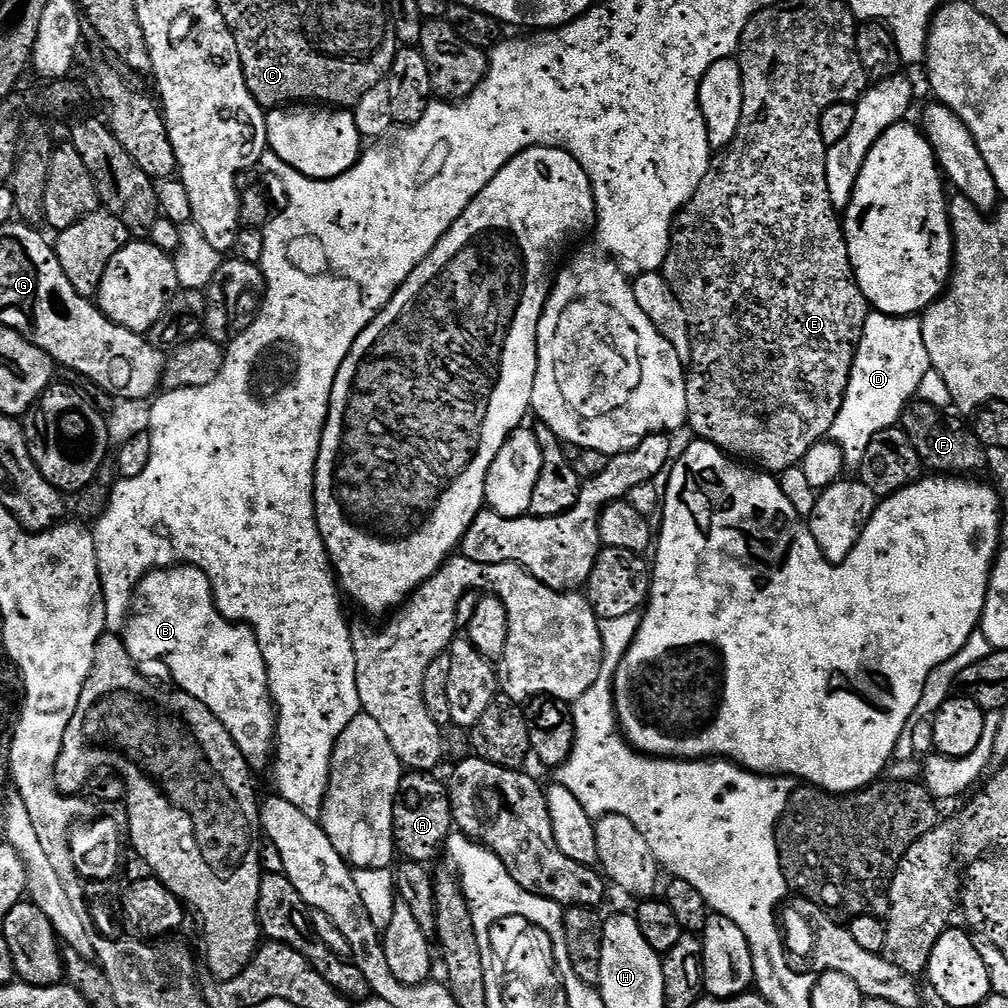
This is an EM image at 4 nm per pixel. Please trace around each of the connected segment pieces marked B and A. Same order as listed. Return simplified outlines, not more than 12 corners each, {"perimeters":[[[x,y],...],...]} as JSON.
{"perimeters":[[[190,564],[140,579],[122,629],[249,765],[276,713],[256,635]],[[401,775],[394,842],[431,865],[454,831],[449,789],[435,775]]]}

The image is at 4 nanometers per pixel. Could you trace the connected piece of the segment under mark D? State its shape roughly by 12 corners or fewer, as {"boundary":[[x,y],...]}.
{"boundary":[[869,311],[831,442],[859,469],[931,367],[917,317]]}

